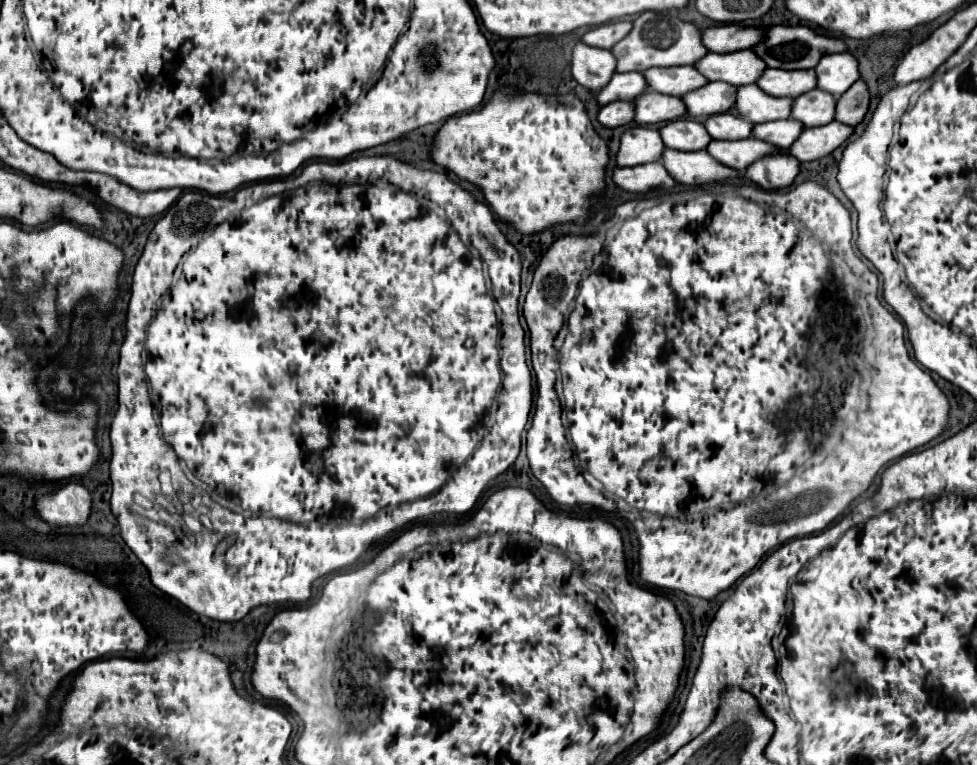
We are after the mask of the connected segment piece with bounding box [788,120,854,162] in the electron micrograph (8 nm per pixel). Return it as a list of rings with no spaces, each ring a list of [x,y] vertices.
[[[836,120],[826,126],[804,128],[796,142],[788,148],[788,152],[800,162],[818,160],[832,154],[852,132],[854,132],[852,126],[844,126],[842,122]]]

